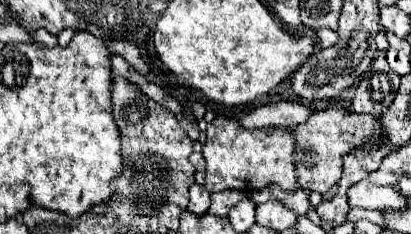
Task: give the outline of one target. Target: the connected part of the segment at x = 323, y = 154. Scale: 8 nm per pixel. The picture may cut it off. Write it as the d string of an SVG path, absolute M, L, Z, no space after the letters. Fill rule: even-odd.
M330 107L312 113L304 123L296 125L296 129L292 131L296 137L294 161L296 161L300 187L308 191L326 193L342 177L342 157L354 149L372 149L372 147L376 149L376 145L384 141L380 129L382 123L378 117L352 113L342 107Z

